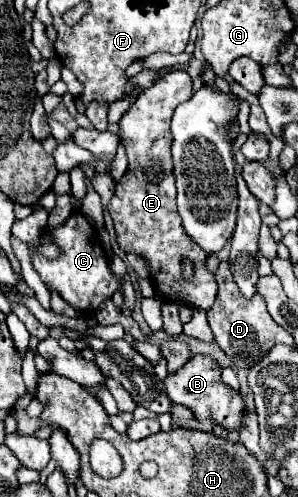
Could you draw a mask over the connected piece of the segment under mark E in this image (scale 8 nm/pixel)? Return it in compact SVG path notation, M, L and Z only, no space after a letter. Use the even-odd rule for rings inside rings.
M184 70L168 72L160 82L138 94L136 102L118 122L120 140L128 154L128 170L116 184L116 192L108 204L114 220L118 244L124 252L142 256L150 266L154 288L174 304L184 304L198 310L210 310L218 292L214 274L206 268L206 252L186 236L176 208L176 178L172 164L172 134L170 120L174 108L192 96L192 78ZM190 260L194 266L192 278L182 276L182 264Z

